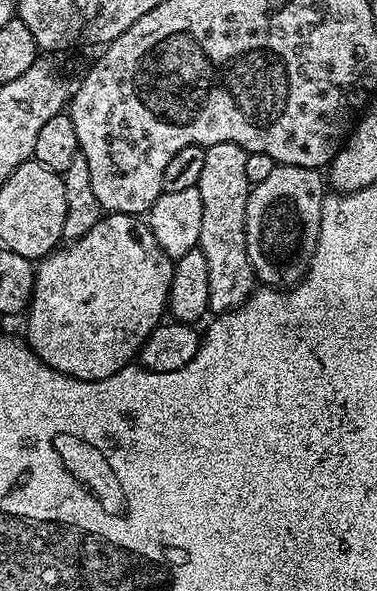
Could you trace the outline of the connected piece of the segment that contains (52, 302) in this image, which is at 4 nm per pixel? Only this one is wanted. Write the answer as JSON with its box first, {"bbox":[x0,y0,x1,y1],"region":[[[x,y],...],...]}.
{"bbox":[25,214,174,381],"region":[[[104,214],[85,237],[68,242],[47,258],[38,260],[31,305],[25,312],[27,346],[45,361],[45,365],[57,369],[62,375],[85,381],[113,377],[113,373],[128,366],[138,356],[149,333],[164,318],[174,268],[174,262],[163,252],[161,245],[157,245],[157,237],[148,231],[140,216]]]}

